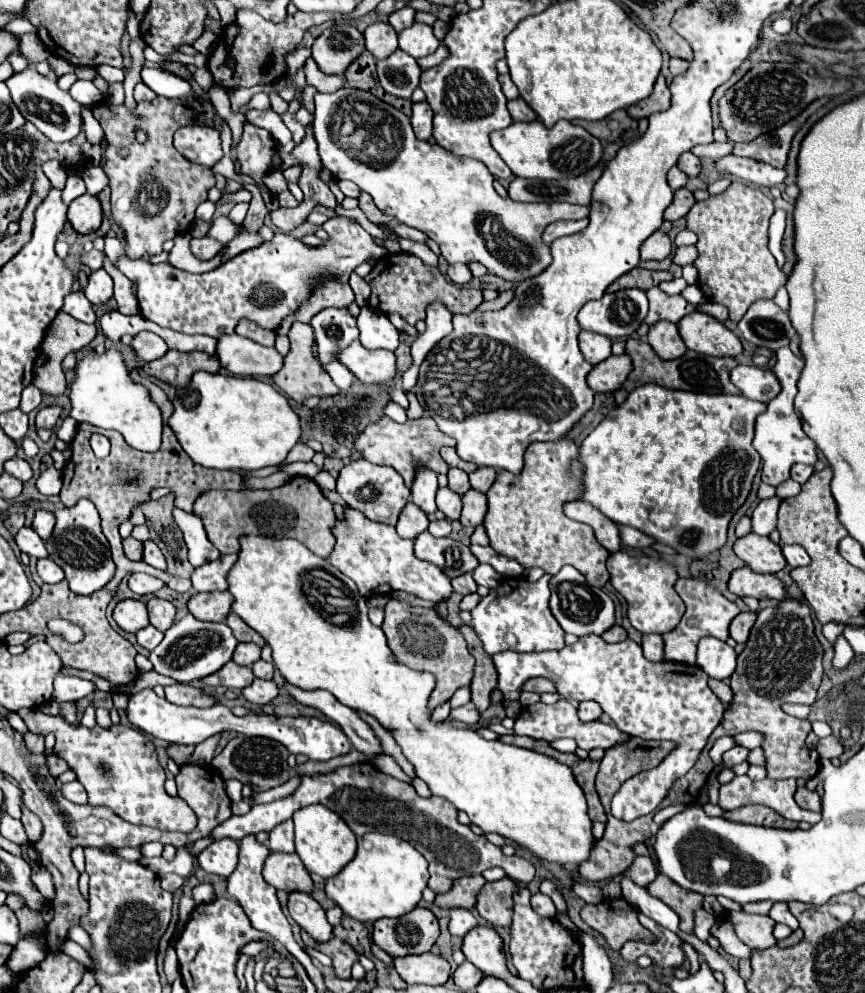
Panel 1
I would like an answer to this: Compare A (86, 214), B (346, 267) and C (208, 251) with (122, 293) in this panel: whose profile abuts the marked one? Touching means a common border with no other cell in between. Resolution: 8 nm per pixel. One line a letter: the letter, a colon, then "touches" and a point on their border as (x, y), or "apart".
A: apart
B: touches (130, 279)
C: apart

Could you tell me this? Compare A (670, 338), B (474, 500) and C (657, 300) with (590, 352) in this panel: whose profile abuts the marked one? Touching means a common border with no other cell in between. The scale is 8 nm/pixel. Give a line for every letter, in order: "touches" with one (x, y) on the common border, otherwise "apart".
A: apart
B: apart
C: apart

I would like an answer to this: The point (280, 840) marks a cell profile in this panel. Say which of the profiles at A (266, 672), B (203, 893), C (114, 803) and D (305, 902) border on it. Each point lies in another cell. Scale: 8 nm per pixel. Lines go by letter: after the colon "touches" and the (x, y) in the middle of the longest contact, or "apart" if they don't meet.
A: apart
B: apart
C: apart
D: apart

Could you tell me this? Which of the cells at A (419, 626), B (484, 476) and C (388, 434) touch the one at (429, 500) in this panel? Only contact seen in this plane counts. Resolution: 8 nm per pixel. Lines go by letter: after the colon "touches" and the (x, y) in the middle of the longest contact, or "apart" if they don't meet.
A: apart
B: apart
C: touches (417, 473)

